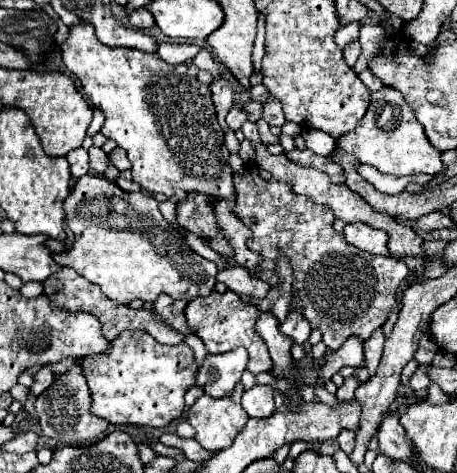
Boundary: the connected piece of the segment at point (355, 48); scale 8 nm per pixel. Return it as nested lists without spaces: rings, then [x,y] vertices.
[[[355,39],[353,43],[349,43],[349,45],[343,49],[343,59],[345,59],[345,63],[347,63],[349,67],[353,67],[355,61],[357,61],[357,57],[359,57],[359,53],[361,53],[361,43],[359,43],[359,39]]]

